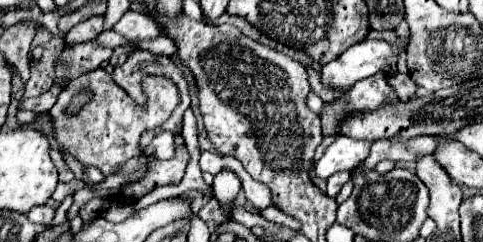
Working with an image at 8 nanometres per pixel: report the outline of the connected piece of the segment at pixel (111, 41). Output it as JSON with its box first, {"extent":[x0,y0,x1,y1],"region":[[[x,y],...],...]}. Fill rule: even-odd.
{"extent":[97,31,129,47],"region":[[[107,31],[107,33],[101,33],[97,39],[97,43],[101,43],[103,47],[119,47],[119,45],[127,45],[129,39],[123,39],[119,33],[115,31]]]}

